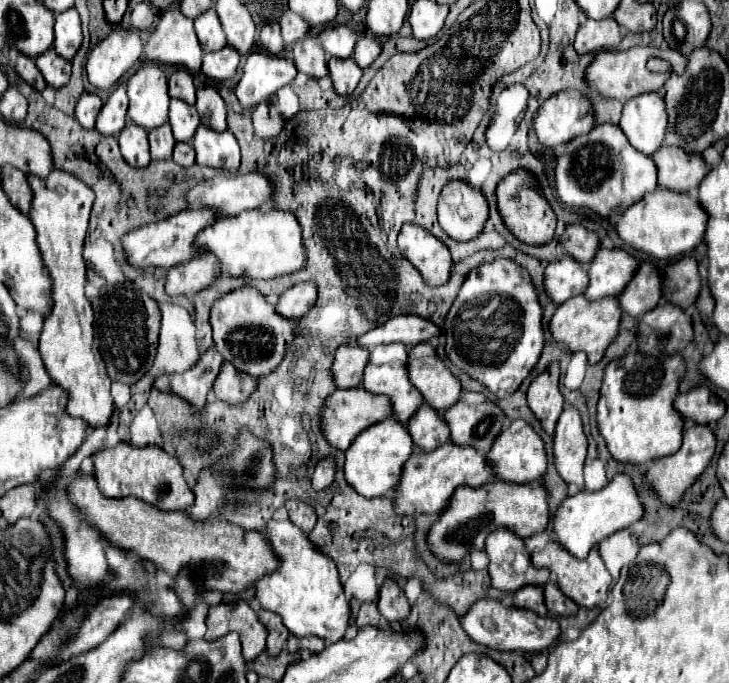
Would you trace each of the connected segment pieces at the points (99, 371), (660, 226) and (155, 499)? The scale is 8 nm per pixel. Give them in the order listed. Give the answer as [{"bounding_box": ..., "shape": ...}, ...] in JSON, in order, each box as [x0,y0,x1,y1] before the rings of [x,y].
[{"bounding_box":[29,169,113,427],"shape":[[[55,169],[47,179],[29,175],[33,189],[31,221],[37,231],[37,245],[43,257],[43,265],[53,281],[51,287],[51,311],[43,319],[43,331],[39,337],[39,351],[51,379],[69,391],[67,413],[83,417],[89,427],[107,425],[113,413],[113,399],[109,395],[111,379],[105,373],[105,363],[95,347],[93,339],[93,307],[85,297],[85,273],[83,245],[87,235],[89,213],[93,205],[93,191],[75,175]]]},{"bounding_box":[617,187,707,259],"shape":[[[657,187],[651,195],[645,195],[641,201],[631,205],[621,219],[617,221],[619,237],[633,249],[649,253],[653,259],[669,259],[683,253],[693,251],[707,229],[707,215],[699,201],[693,199],[689,193],[675,193],[667,187]]]},{"bounding_box":[91,441,193,511],"shape":[[[121,441],[119,445],[111,449],[97,451],[91,455],[93,467],[95,467],[95,479],[99,485],[99,491],[105,497],[139,497],[153,507],[159,507],[163,511],[183,511],[193,503],[193,491],[189,489],[187,481],[183,479],[181,463],[175,455],[169,455],[159,445],[145,445],[137,447],[129,441]]]}]

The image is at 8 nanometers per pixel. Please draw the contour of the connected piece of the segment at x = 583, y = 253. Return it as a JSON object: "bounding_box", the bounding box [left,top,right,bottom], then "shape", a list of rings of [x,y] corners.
{"bounding_box":[561,223,599,263],"shape":[[[581,223],[567,225],[561,243],[565,245],[565,251],[575,257],[581,263],[591,263],[597,249],[599,249],[599,235],[595,231],[585,229]]]}

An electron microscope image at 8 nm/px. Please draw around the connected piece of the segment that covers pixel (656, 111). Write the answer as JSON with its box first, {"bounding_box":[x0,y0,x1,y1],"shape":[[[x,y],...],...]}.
{"bounding_box":[619,93,669,155],"shape":[[[643,93],[623,105],[619,127],[627,135],[629,143],[647,155],[661,147],[667,125],[669,115],[663,93]]]}

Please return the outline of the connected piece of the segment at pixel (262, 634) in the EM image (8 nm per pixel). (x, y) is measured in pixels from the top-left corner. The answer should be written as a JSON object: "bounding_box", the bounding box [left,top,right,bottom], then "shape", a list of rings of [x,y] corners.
{"bounding_box":[205,601,267,663],"shape":[[[245,601],[219,603],[219,605],[209,607],[205,639],[215,641],[215,639],[227,635],[229,631],[239,633],[241,645],[243,645],[243,657],[247,663],[257,659],[265,651],[267,629],[259,621],[257,613]]]}

